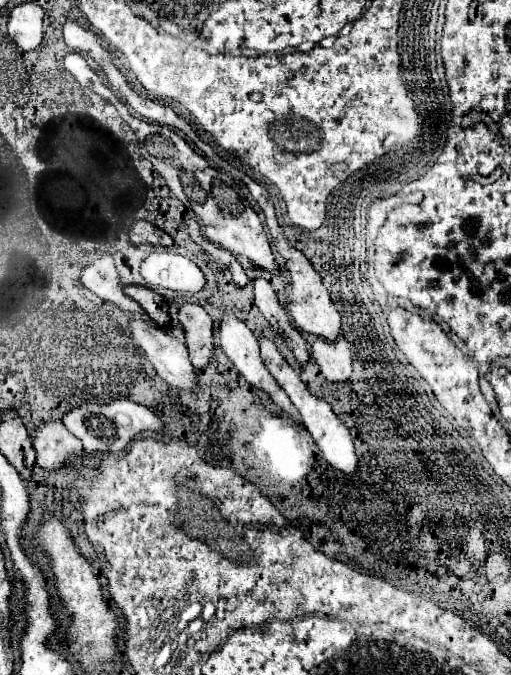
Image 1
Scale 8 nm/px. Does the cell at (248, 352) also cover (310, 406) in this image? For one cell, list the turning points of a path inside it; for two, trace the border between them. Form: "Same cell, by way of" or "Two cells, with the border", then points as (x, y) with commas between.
Two cells, with the border (259, 341), (259, 349), (264, 366), (266, 366), (274, 380), (278, 382), (284, 389), (284, 392), (290, 397), (292, 404), (298, 409), (301, 423)

